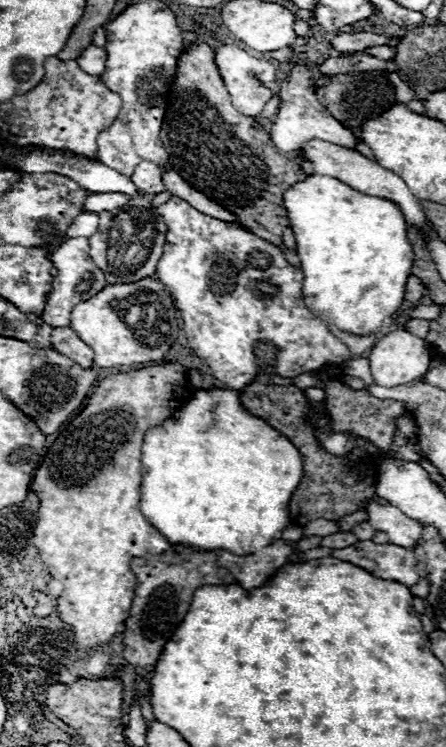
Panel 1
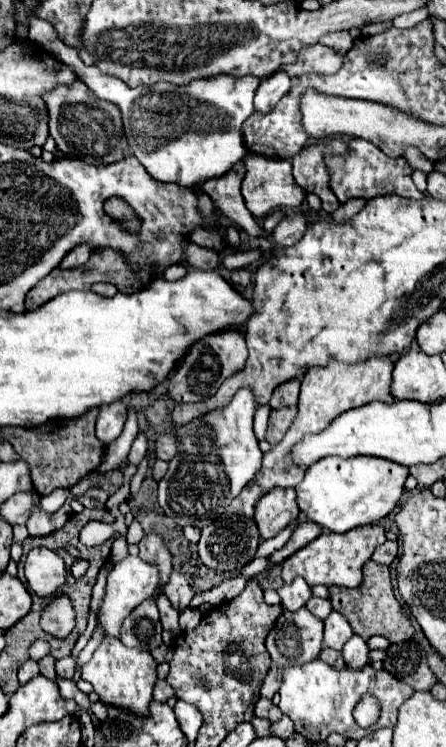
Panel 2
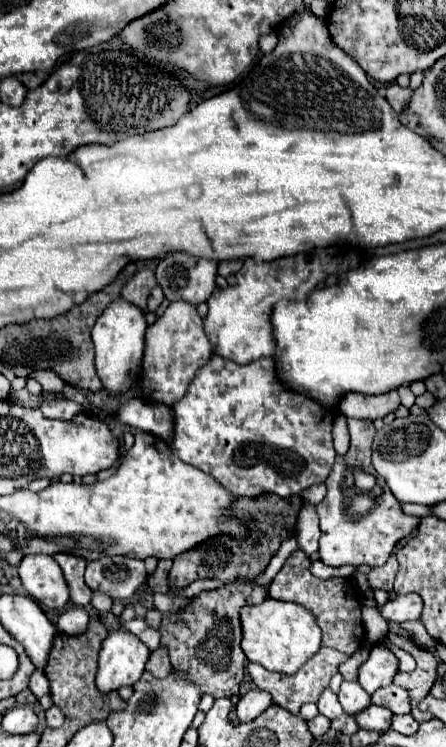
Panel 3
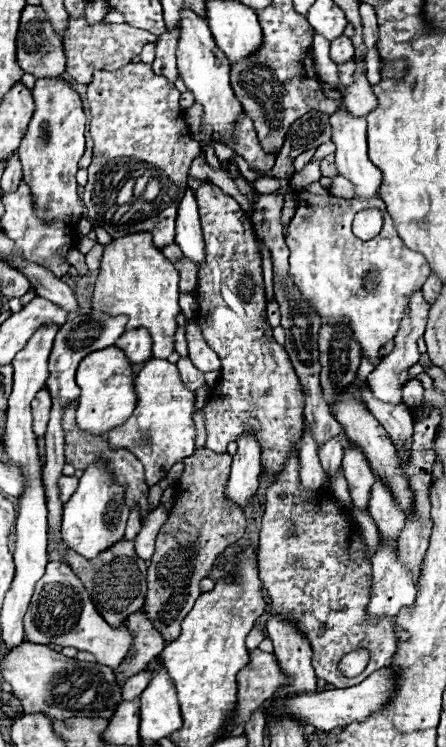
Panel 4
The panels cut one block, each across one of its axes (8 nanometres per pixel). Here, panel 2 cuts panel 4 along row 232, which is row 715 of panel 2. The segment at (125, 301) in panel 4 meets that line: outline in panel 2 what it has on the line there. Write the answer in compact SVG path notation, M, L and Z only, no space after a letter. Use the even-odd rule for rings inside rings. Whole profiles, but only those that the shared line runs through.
M106 636L96 648L92 660L82 666L82 680L94 686L94 692L100 696L100 702L106 706L118 706L130 710L132 714L146 716L152 702L152 688L156 684L156 662L150 652L138 648L126 648L118 638Z

